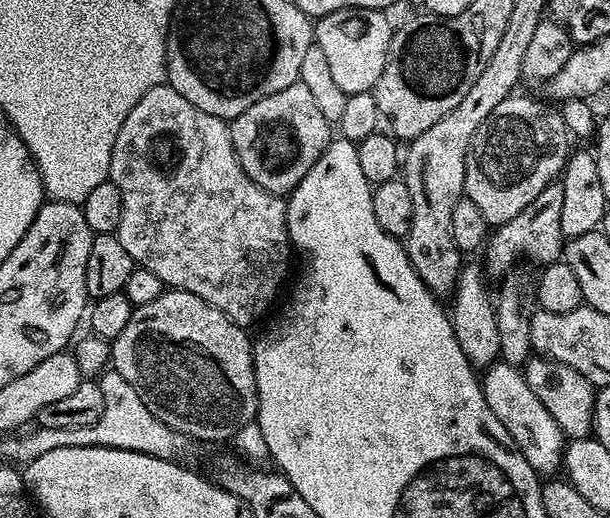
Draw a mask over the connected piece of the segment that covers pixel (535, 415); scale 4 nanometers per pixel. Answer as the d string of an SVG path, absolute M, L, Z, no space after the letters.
M497 360L483 371L482 385L486 404L490 404L494 416L498 416L498 420L502 420L502 425L506 428L506 432L510 432L510 436L516 447L522 452L522 456L526 456L526 460L534 467L537 474L555 475L561 469L564 460L566 445L564 430L558 424L558 420L554 420L554 416L550 416L550 412L546 412L542 400L538 400L538 396L534 396L530 384L526 384L523 369L503 360Z

